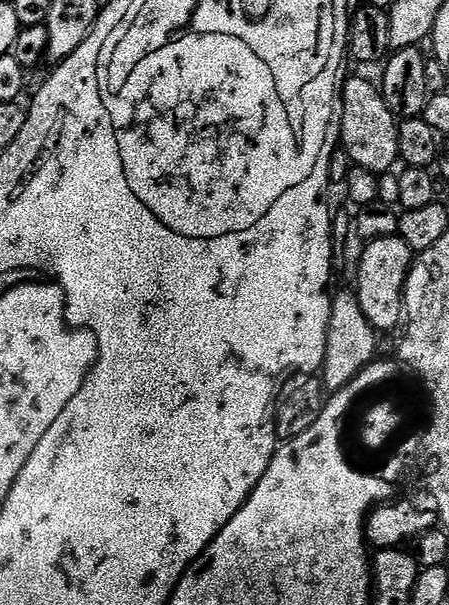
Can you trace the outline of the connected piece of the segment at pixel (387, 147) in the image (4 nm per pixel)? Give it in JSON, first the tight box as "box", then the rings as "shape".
{"box":[340,79,400,173],"shape":[[[348,79],[342,83],[340,96],[340,143],[353,164],[364,171],[388,173],[400,159],[398,120],[386,105],[375,82],[368,79]]]}

